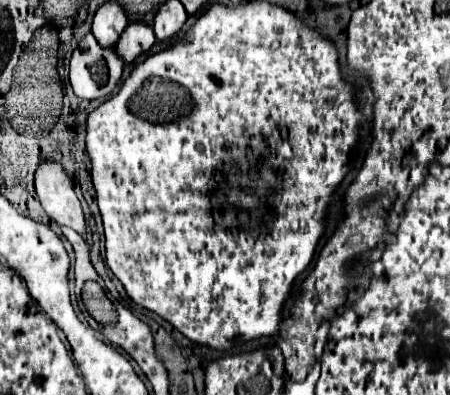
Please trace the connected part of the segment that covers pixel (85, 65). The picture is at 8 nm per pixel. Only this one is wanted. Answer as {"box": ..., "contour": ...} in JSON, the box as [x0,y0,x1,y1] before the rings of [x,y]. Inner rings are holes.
{"box":[70,33,124,99],"contour":[[[88,33],[72,53],[70,59],[70,85],[80,99],[100,99],[114,91],[118,81],[122,79],[124,61],[116,53],[116,47],[102,47],[92,33]]]}

